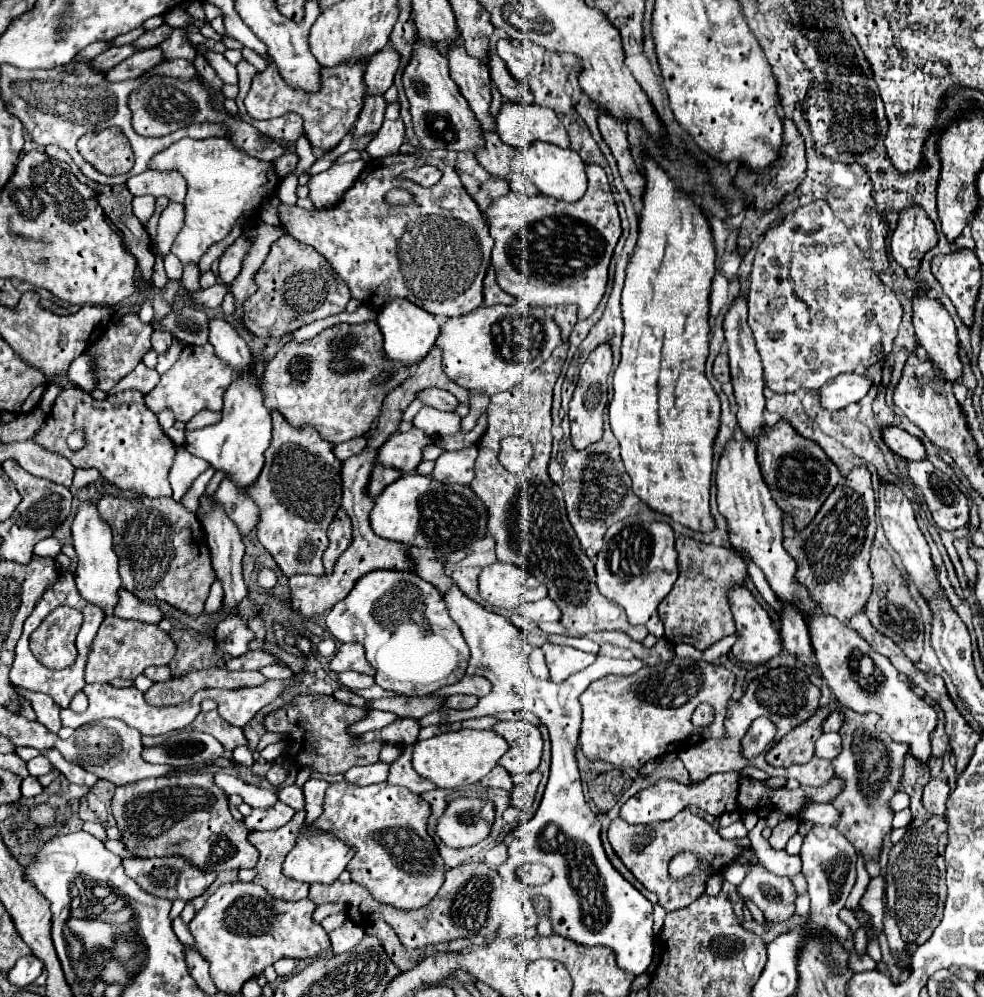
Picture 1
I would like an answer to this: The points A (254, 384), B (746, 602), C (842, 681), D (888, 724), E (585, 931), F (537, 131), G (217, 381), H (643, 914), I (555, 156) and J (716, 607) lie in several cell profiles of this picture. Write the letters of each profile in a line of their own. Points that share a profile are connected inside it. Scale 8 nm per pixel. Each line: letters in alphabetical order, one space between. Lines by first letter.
A
B
C D
E H
F
G
I
J

